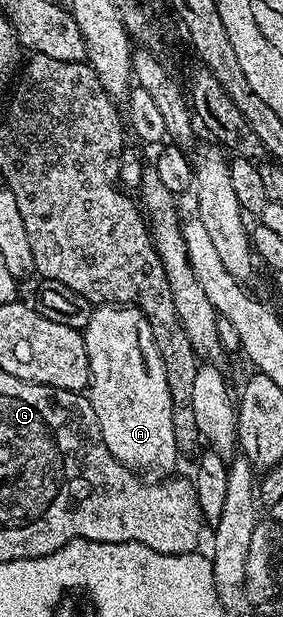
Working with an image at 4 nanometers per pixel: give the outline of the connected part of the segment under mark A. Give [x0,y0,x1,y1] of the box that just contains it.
[82,304,178,478]

